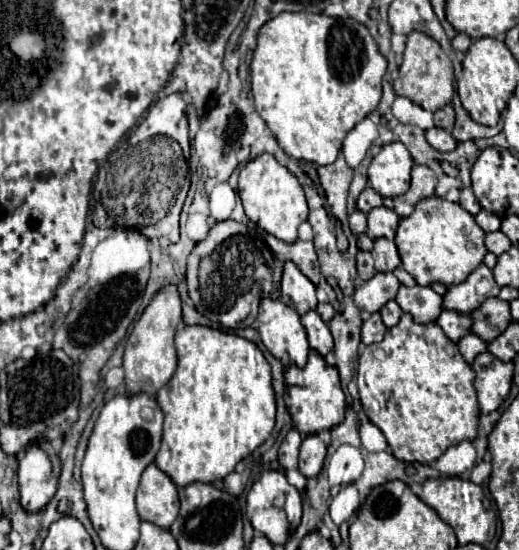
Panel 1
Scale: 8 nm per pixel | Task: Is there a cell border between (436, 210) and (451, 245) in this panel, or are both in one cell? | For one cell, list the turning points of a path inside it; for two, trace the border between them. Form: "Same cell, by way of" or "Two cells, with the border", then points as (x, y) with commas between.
Same cell, by way of (442, 240)

